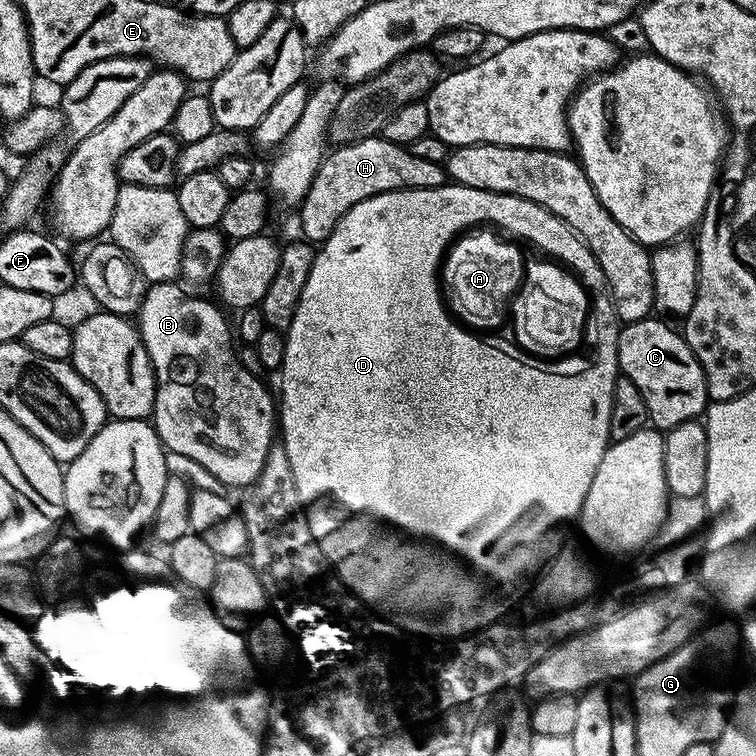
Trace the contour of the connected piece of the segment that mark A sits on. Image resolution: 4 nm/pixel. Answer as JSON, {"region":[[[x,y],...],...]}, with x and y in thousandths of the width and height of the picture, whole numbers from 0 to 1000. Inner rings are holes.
{"region":[[[651,294],[616,296],[614,310],[603,310],[579,335],[587,357],[579,362],[582,386],[587,392],[587,413],[608,434],[624,431],[624,437],[661,437],[680,390],[692,372],[696,336],[689,319],[668,302],[653,302]]]}

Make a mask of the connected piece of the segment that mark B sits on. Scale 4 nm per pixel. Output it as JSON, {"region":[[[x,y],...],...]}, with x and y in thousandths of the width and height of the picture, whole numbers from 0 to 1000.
{"region":[[[209,373],[202,374],[193,385],[190,397],[185,402],[185,409],[180,417],[180,429],[185,435],[185,446],[189,450],[189,456],[193,458],[196,472],[201,479],[201,488],[206,496],[206,520],[204,521],[204,537],[198,560],[205,566],[212,586],[218,594],[230,601],[243,601],[249,606],[254,606],[263,615],[270,616],[278,626],[291,634],[303,647],[321,648],[327,646],[331,638],[336,638],[336,632],[341,632],[341,627],[347,622],[347,616],[352,611],[352,601],[357,595],[357,590],[362,586],[368,577],[368,534],[362,528],[362,519],[353,513],[343,501],[340,493],[325,489],[317,481],[316,470],[312,470],[311,459],[307,460],[306,452],[310,452],[307,431],[304,431],[294,415],[295,409],[267,394],[257,394],[249,392],[235,378],[233,373]]]}

